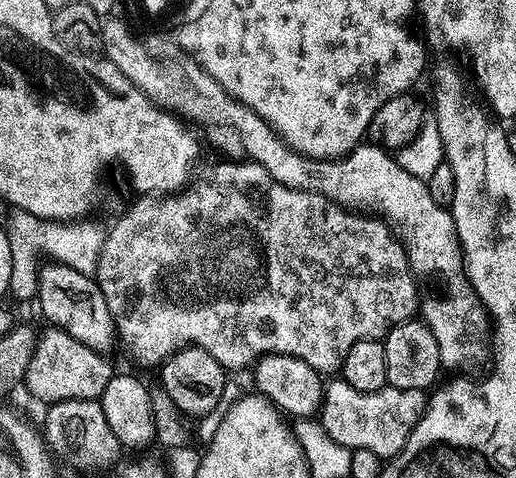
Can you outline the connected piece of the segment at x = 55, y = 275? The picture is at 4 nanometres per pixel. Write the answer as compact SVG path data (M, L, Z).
M44 265L39 272L38 302L40 312L51 321L48 323L54 329L73 336L73 340L81 340L81 344L100 352L107 352L111 345L116 345L115 321L94 277L63 265Z

